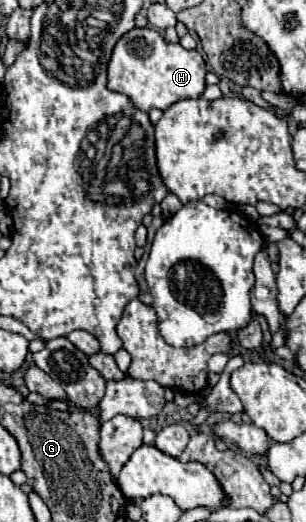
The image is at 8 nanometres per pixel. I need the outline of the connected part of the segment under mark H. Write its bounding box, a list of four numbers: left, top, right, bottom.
[107,27,205,111]

